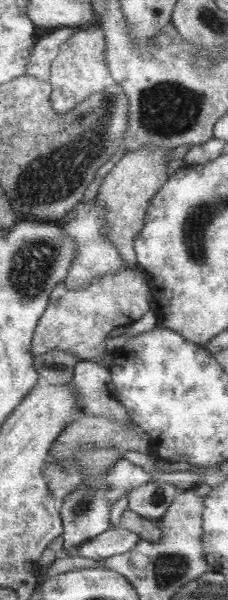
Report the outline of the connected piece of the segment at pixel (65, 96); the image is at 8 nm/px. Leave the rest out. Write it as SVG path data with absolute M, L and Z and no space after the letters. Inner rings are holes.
M88 26L85 30L74 32L66 42L60 44L59 54L52 62L50 83L52 83L52 109L67 113L91 94L115 85L109 71L105 52L105 32L98 26Z

